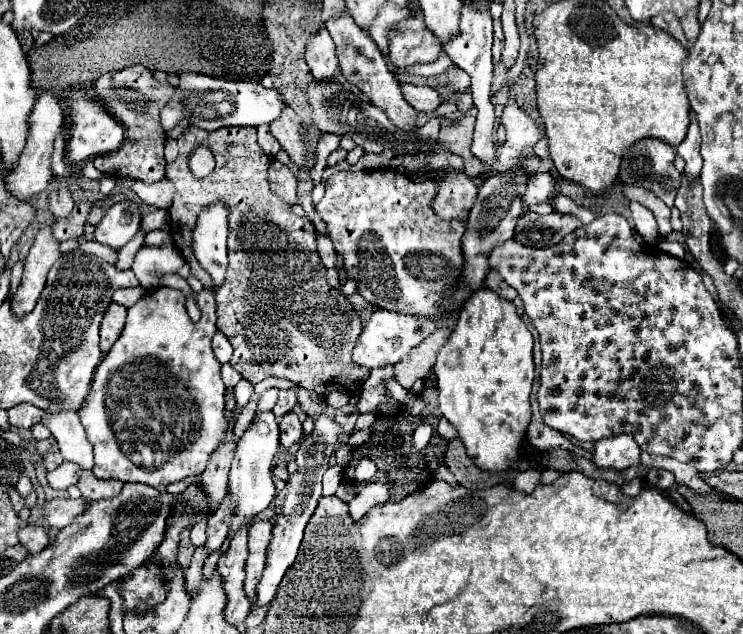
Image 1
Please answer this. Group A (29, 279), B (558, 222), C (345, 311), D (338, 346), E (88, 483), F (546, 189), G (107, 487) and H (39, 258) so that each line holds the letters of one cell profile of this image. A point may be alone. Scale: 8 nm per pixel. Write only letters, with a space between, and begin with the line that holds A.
A H
B
C D
E G
F

